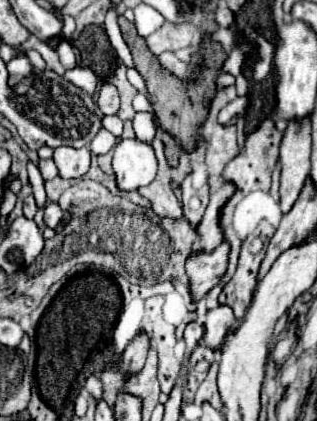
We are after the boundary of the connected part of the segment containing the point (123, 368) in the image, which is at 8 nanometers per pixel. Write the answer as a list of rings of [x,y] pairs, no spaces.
[[[138,335],[136,339],[133,339],[121,358],[120,371],[122,375],[139,373],[145,365],[149,348],[150,338],[146,335]]]

